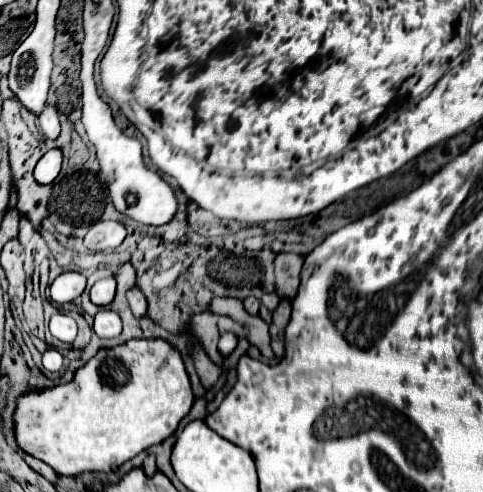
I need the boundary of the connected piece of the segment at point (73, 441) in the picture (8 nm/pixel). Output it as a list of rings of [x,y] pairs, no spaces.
[[[130,339],[114,349],[102,349],[66,385],[44,391],[30,391],[18,401],[16,439],[32,457],[48,463],[58,475],[82,475],[88,471],[110,473],[136,457],[146,447],[162,443],[188,415],[194,403],[190,379],[180,353],[164,339]]]

